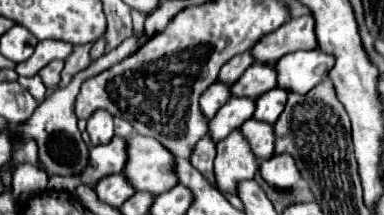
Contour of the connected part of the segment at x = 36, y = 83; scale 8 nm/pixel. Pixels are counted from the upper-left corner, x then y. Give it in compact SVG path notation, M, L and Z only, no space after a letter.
M34 75L34 77L18 77L18 83L24 89L28 89L38 103L42 103L46 99L46 87L44 87L44 83L42 83L42 79L38 75Z

